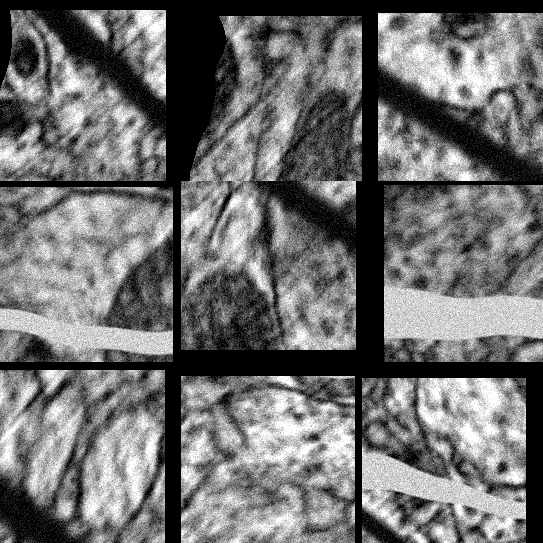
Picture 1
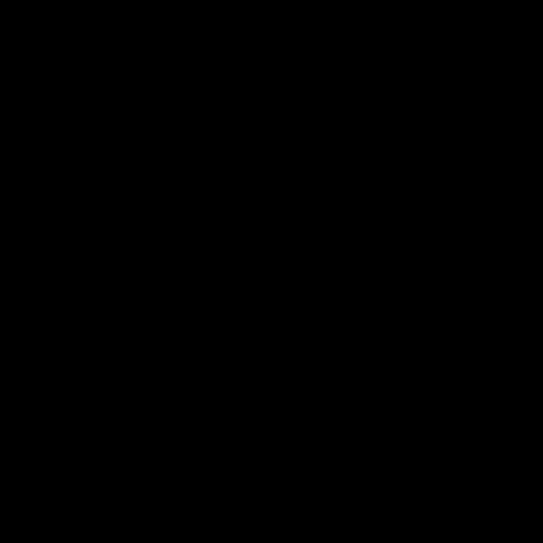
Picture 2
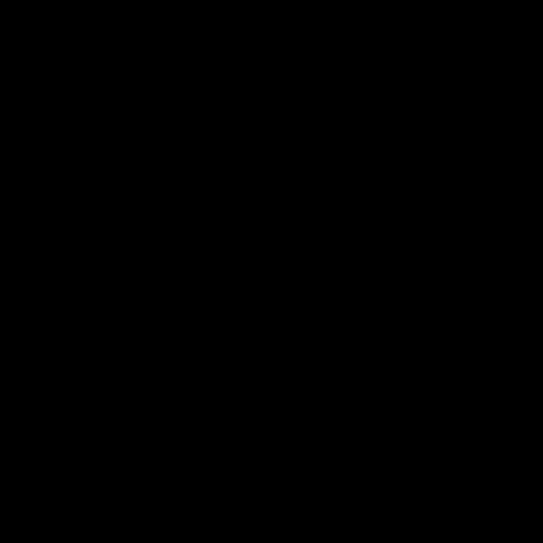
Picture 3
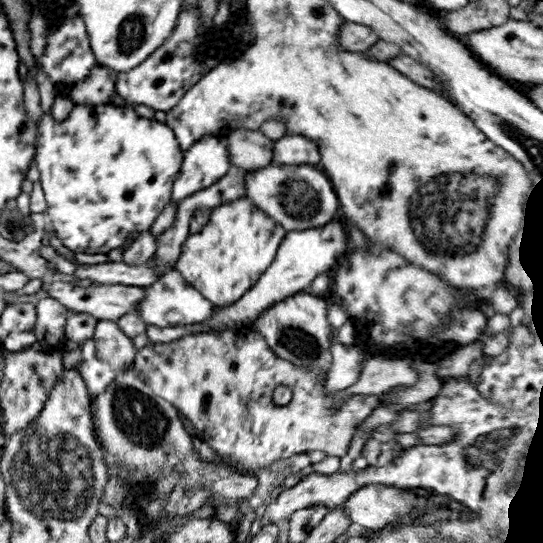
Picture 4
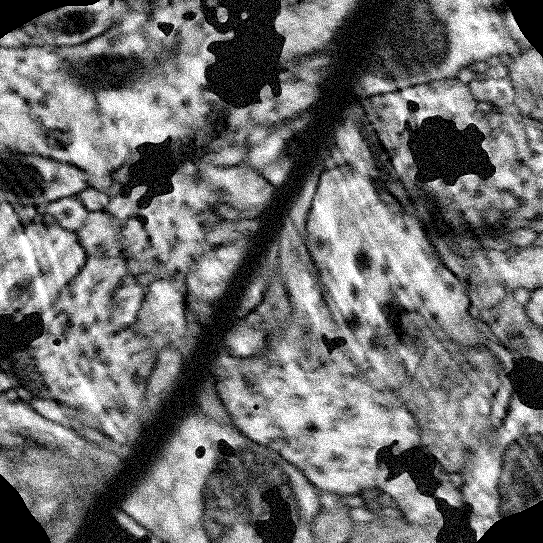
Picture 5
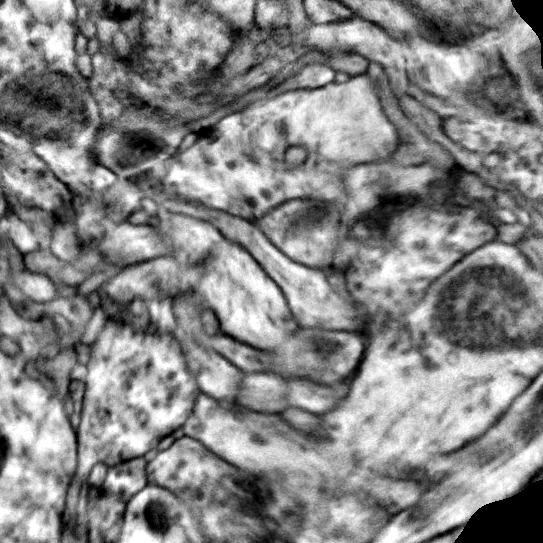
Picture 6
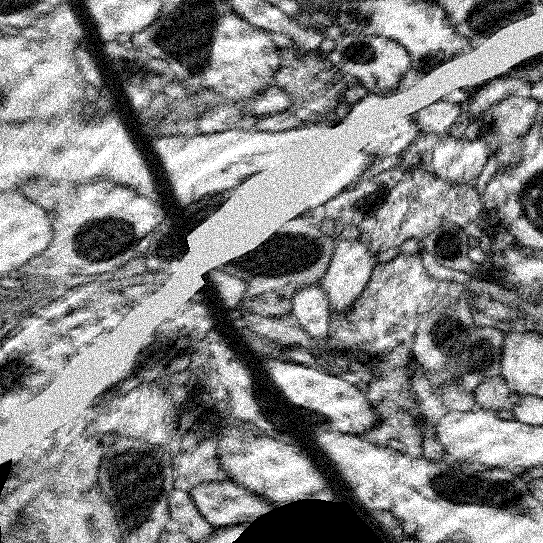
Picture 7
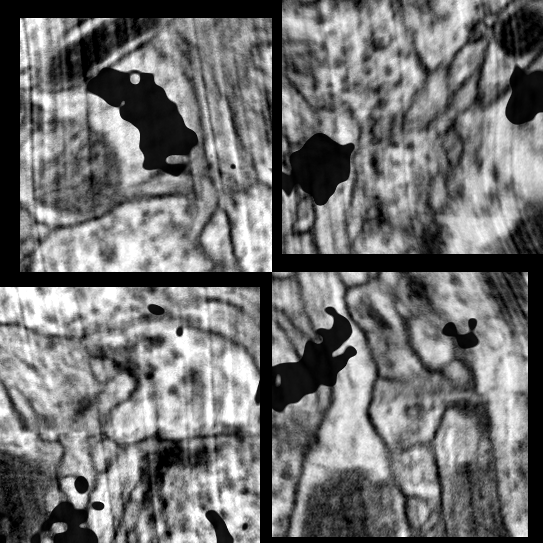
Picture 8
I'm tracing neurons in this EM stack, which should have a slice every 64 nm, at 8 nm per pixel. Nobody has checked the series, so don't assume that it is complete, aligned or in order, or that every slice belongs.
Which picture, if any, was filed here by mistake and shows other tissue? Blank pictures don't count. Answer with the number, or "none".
7

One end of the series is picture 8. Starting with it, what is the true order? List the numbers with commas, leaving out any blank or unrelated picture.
8, 5, 1, 6, 4

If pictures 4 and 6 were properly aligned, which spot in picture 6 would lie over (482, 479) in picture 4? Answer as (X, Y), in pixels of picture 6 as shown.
(500, 66)

